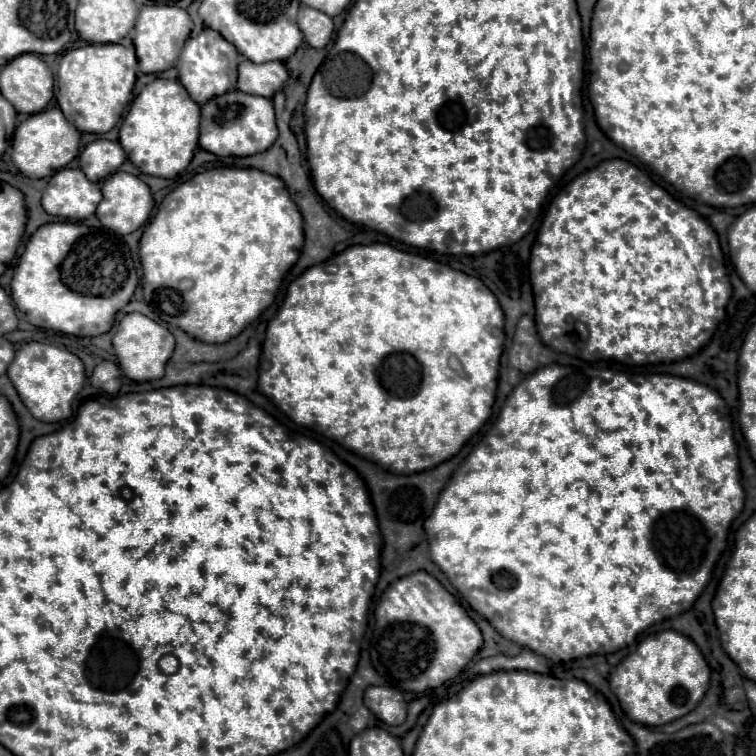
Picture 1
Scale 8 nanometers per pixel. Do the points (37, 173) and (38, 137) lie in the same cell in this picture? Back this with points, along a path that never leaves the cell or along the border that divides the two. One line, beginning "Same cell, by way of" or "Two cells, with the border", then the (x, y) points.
Same cell, by way of (46, 149)

